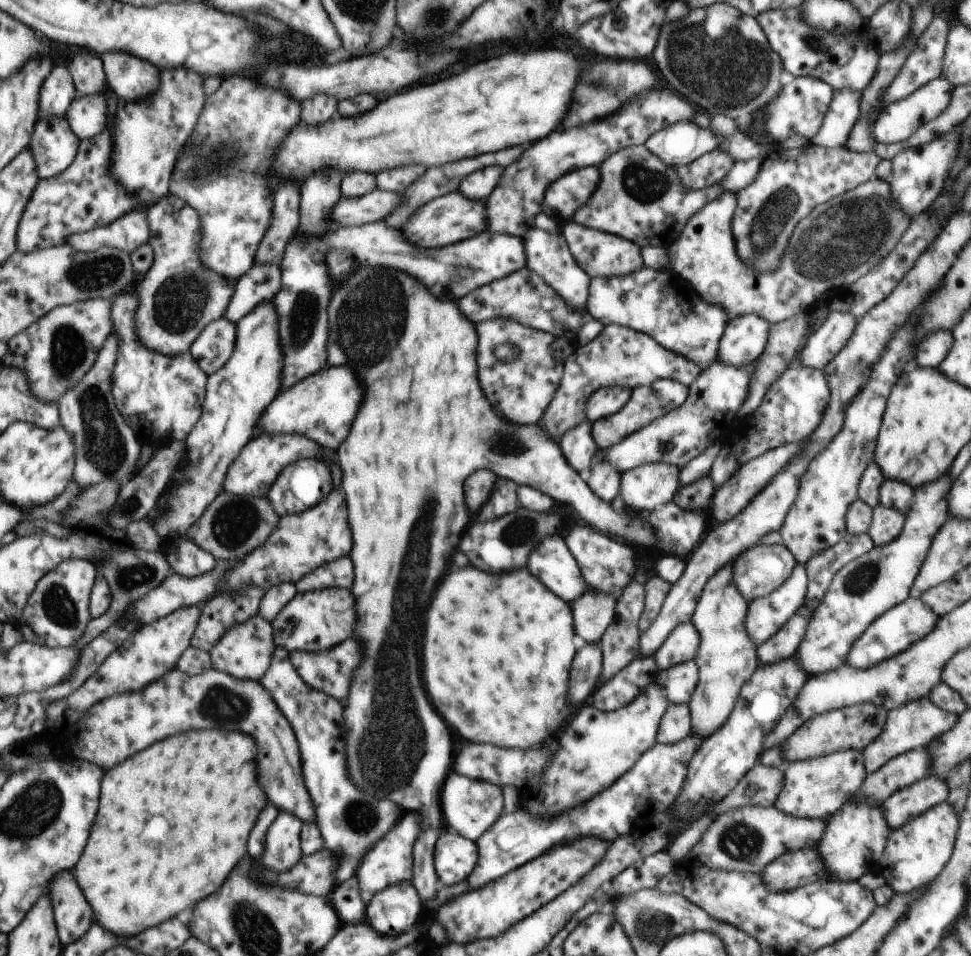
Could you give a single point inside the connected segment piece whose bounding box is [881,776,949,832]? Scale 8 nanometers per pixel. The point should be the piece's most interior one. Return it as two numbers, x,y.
908,802

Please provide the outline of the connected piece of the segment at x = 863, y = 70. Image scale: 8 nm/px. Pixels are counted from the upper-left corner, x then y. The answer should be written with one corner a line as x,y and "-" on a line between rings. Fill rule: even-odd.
800,7
793,9
780,9
766,11
762,16
758,16
758,24
763,28
770,46
780,55
783,60
783,68
786,69
792,76
795,77
812,77
824,81
830,85
832,89
852,89
853,91
863,90
871,83
877,71
877,66
881,56
872,49
858,33
834,33
830,30
816,29
815,26
810,26
802,16
803,12

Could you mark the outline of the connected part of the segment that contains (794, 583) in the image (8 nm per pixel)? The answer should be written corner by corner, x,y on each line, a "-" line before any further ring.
797,564
782,586
750,602
745,627
756,646
776,634
805,604
807,584
805,566

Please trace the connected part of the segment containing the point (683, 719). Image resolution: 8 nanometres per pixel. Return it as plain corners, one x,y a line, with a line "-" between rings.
669,703
657,730
657,742
674,744
691,734
691,714
687,704

